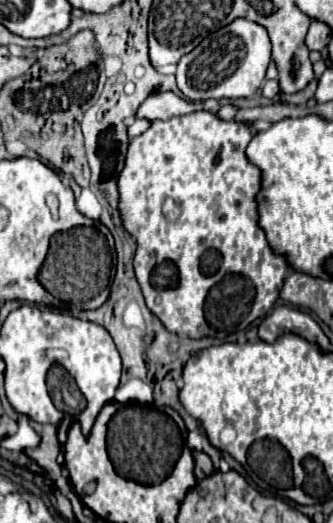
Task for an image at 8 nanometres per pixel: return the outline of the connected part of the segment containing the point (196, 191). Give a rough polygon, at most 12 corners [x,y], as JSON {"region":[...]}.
{"region":[[154,121],[120,213],[148,309],[246,329],[290,269],[258,227],[246,125]]}

